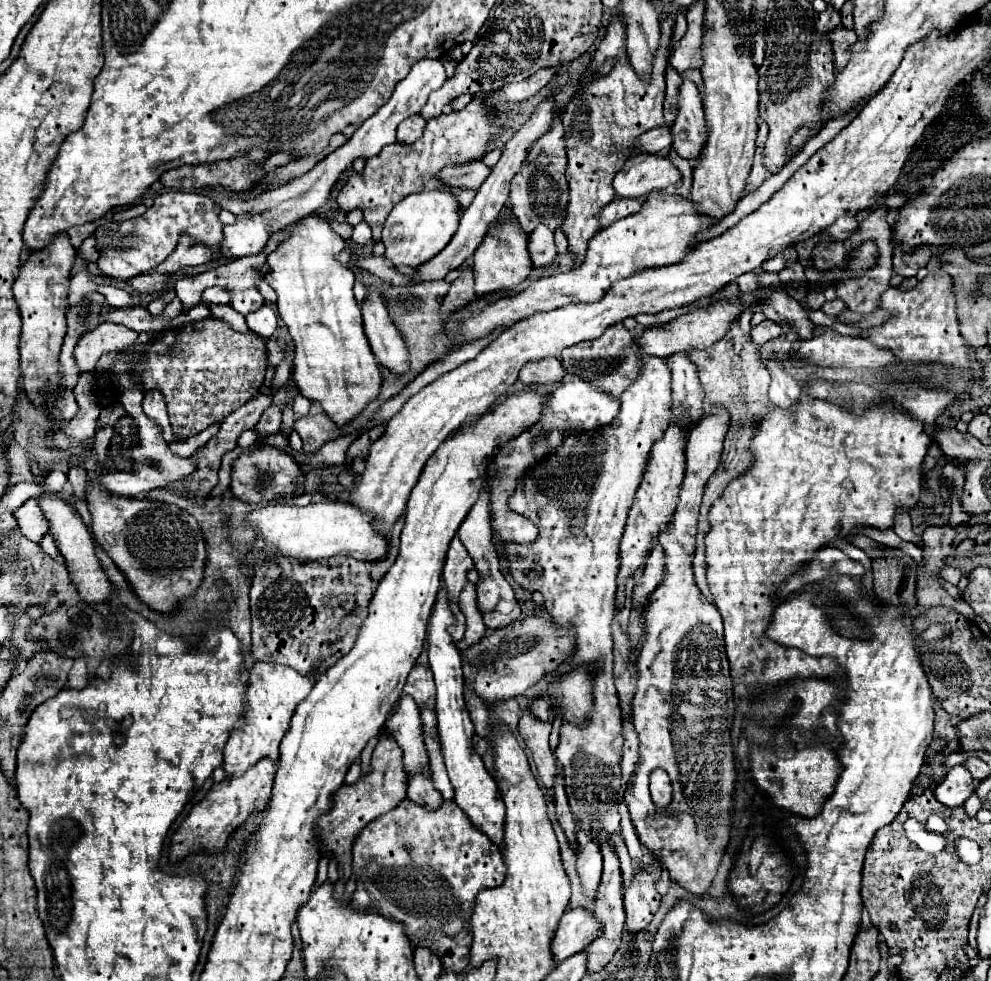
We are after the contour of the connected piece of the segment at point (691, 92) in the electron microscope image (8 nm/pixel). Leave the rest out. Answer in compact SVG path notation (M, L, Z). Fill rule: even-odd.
M683 78L679 86L675 108L677 116L671 126L673 148L683 158L697 158L705 140L705 116L701 94L689 78Z

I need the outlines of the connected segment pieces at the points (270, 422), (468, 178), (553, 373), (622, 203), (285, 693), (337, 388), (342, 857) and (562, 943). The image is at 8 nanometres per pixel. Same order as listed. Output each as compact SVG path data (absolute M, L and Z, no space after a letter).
M271 404L271 408L261 416L255 432L261 438L265 434L275 434L279 430L279 426L281 426L281 408L275 406L275 404Z
M475 160L473 164L465 164L465 166L455 166L455 168L445 168L443 172L439 172L437 176L443 178L443 182L453 184L457 188L471 188L477 190L481 186L481 182L493 172L493 168L489 168L487 164L481 164L481 160Z
M553 356L545 360L537 360L531 364L525 364L519 372L519 380L525 386L547 386L547 384L557 384L565 378L565 370L561 362Z
M617 198L617 200L609 202L609 204L601 210L601 216L599 216L601 228L607 228L609 224L613 224L613 222L619 220L619 218L625 218L627 214L635 214L635 212L641 208L643 200L645 200L645 198L639 198L639 200Z
M257 662L249 672L249 690L247 690L247 724L241 732L233 732L223 750L223 770L227 776L239 776L245 770L253 768L261 758L279 758L279 744L283 734L289 728L291 716L297 704L311 692L317 678L317 670L309 674L299 674L291 666Z
M317 212L307 214L297 222L287 224L281 230L275 230L273 234L279 232L287 234L287 238L279 242L277 248L267 256L269 272L265 276L265 282L277 292L279 316L289 328L289 334L295 344L293 380L305 398L319 402L335 424L345 426L365 408L367 402L371 402L379 394L381 386L381 368L379 364L375 364L375 356L363 332L361 310L353 296L355 274L349 266L341 264L335 258L345 248L345 240L331 228L329 220Z
M383 732L379 744L373 750L371 772L359 778L353 786L341 786L333 796L335 806L331 808L331 812L317 820L319 848L321 852L333 852L337 856L337 860L343 866L345 878L351 876L351 848L359 832L377 816L393 810L405 798L405 790L407 790L407 776L403 770L403 752L393 740L393 736Z
M583 908L565 912L551 942L555 964L585 950L587 944L591 944L597 934L599 934L599 922L593 914L589 914Z

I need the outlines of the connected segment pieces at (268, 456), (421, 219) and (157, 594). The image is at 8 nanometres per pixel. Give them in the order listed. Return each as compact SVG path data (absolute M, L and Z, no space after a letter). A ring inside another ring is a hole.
M255 444L247 450L241 450L239 458L235 458L231 470L231 492L243 502L265 504L275 498L299 496L303 492L303 480L305 478L299 464L289 454L269 444Z
M419 192L403 198L387 216L383 226L385 260L393 266L419 266L439 254L451 240L459 224L459 202L451 192Z
M93 488L87 496L87 504L91 510L91 518L93 518L91 520L93 538L109 554L115 566L125 574L135 594L145 604L149 604L153 610L169 612L179 598L195 592L195 588L199 586L203 578L203 566L205 566L207 554L205 554L205 542L201 536L201 528L191 514L187 514L185 510L173 504L161 504L161 502L125 498L125 496L109 496L103 488Z

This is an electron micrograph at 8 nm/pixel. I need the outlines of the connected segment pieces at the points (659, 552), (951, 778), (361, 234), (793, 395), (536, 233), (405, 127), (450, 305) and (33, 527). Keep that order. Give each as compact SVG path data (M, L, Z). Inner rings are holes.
M657 545L647 558L643 576L634 586L633 608L635 608L635 604L637 604L637 606L643 606L643 604L647 602L645 598L649 598L649 594L654 592L657 586L661 584L664 576L663 549L660 545Z
M959 764L949 768L945 778L935 786L935 798L945 806L955 808L955 806L963 806L973 790L975 786L971 772L967 770L965 764Z
M359 222L353 230L353 236L351 236L353 242L357 244L365 244L365 242L371 242L371 228L365 224L365 222Z
M773 356L767 358L765 362L769 374L771 374L771 386L769 386L769 400L781 408L787 408L793 404L793 400L799 398L799 386L793 380L793 376L789 376L787 368L783 366L781 360Z
M537 224L537 228L531 232L529 254L533 266L547 266L553 262L557 254L557 246L555 246L553 230L549 230L545 224Z
M419 114L409 116L407 120L403 120L397 128L397 142L399 144L413 144L417 138L421 138L423 128L425 128L425 120Z
M471 266L459 268L457 280L451 282L451 290L441 303L443 318L447 318L449 312L461 308L463 304L471 302L473 298L475 298L475 272Z
M31 498L27 500L17 512L15 512L15 518L17 518L17 524L21 528L21 532L33 540L33 542L39 542L47 530L49 530L49 524L47 524L47 518L43 516L43 510L39 508L39 500L37 498Z

